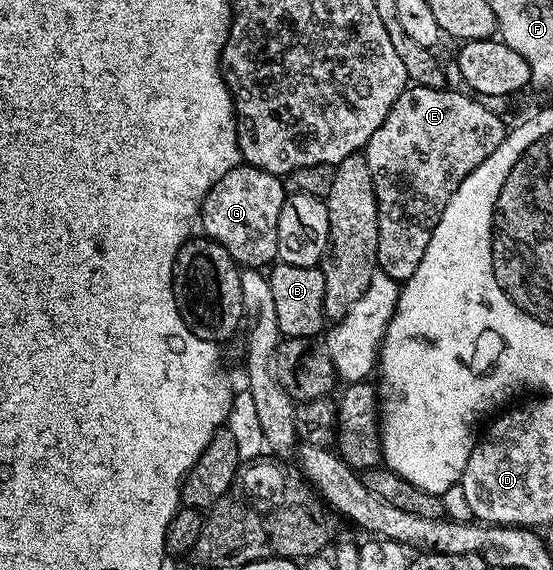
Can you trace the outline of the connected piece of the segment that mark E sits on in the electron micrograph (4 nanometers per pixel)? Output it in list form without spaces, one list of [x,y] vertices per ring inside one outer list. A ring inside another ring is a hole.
[[[412,84],[405,88],[402,94],[398,94],[398,102],[394,102],[394,106],[390,106],[390,114],[386,114],[386,122],[382,122],[382,126],[378,126],[378,130],[374,130],[374,134],[370,134],[368,145],[362,150],[362,155],[370,166],[370,174],[374,182],[376,205],[378,206],[378,254],[376,255],[376,262],[379,271],[386,273],[386,275],[394,278],[397,282],[403,282],[411,278],[414,270],[418,270],[418,262],[422,262],[422,254],[424,252],[420,249],[420,232],[426,232],[430,236],[434,234],[434,230],[442,218],[442,210],[446,210],[446,206],[453,194],[458,190],[458,186],[462,186],[464,179],[475,168],[482,166],[482,162],[486,162],[486,158],[490,158],[490,154],[494,154],[496,145],[501,144],[506,135],[506,127],[504,128],[503,122],[500,121],[502,119],[501,113],[490,108],[483,99],[477,98],[467,91],[464,91],[465,93],[448,91],[447,87],[427,88],[421,84]],[[420,216],[432,216],[432,224],[420,224]]]

